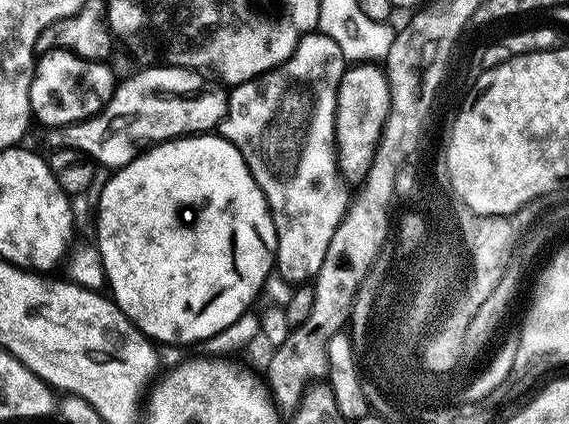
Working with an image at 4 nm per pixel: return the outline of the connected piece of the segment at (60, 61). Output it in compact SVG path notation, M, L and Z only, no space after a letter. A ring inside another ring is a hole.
M72 51L42 52L38 56L29 89L34 122L44 123L47 129L58 129L92 119L111 100L117 86L117 78L107 66L103 61L82 59Z

